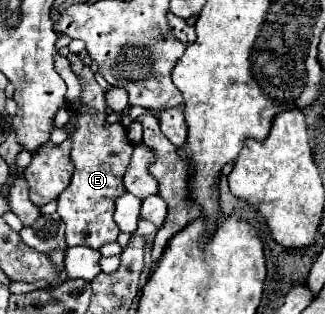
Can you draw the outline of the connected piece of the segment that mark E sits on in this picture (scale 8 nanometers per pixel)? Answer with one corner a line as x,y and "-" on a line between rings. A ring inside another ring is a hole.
85,65
81,71
81,95
77,103
71,103
71,111
73,117
69,117
69,123
75,125
75,129
69,133
71,137
71,161
75,165
73,177
69,187
57,197
57,213
61,215
61,219
65,221
67,229
65,229
65,241
69,247
73,245
87,245
91,249
99,249
105,243
117,241
119,235
119,227
113,221
113,211
115,211
115,201
123,195
123,173
131,161
131,153
133,153
133,143
127,139
127,129
121,123
107,123
107,105
105,105
105,93
99,87
99,83
93,77
93,71

